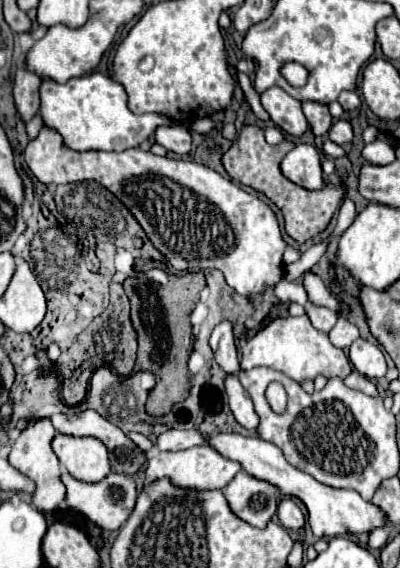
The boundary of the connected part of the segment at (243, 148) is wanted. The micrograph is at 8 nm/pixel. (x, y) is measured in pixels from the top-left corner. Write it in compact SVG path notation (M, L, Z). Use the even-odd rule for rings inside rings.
M247 125L241 129L239 137L231 143L229 151L225 151L221 155L221 163L231 179L263 193L267 199L271 199L281 209L287 235L301 245L307 239L313 239L315 235L319 235L327 229L335 209L339 207L339 199L343 197L343 187L341 185L325 185L319 191L309 191L309 189L303 189L295 183L291 183L289 179L285 179L279 169L279 161L293 147L295 147L295 143L291 143L287 139L279 145L269 145L263 137L263 129Z

